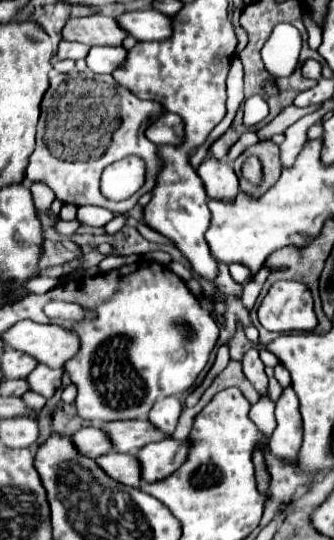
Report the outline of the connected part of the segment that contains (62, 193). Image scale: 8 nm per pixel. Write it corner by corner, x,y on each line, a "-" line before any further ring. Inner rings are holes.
89,70
65,76
57,74
51,78
51,86
41,102
43,118
37,134
37,148
27,166
27,184
41,180
63,202
77,206
95,204
113,214
127,214
145,192
155,188
157,176
163,168
163,158
157,154
157,146
153,146
143,134
147,122
163,112
165,110
157,102
135,98
135,94
125,90
125,86
119,86
111,74
97,76
-
131,154
141,156
147,162
147,180
143,188
127,200
107,200
99,190
103,168

